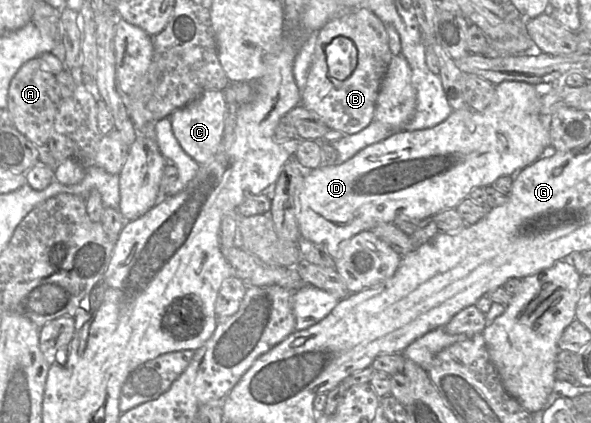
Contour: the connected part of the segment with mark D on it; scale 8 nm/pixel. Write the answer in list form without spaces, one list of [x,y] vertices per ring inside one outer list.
[[[504,81],[495,87],[496,93],[493,101],[482,112],[476,112],[470,108],[453,110],[445,121],[435,127],[415,131],[399,131],[381,142],[362,149],[355,156],[342,164],[320,165],[316,169],[307,170],[299,196],[299,228],[301,238],[324,246],[329,255],[336,260],[339,250],[341,249],[341,244],[364,230],[373,229],[380,223],[394,223],[396,219],[420,222],[444,210],[455,209],[475,188],[493,185],[495,181],[502,176],[514,176],[521,169],[537,161],[542,156],[544,150],[551,145],[551,115],[541,114],[541,96],[537,94],[535,85],[523,81]]]

